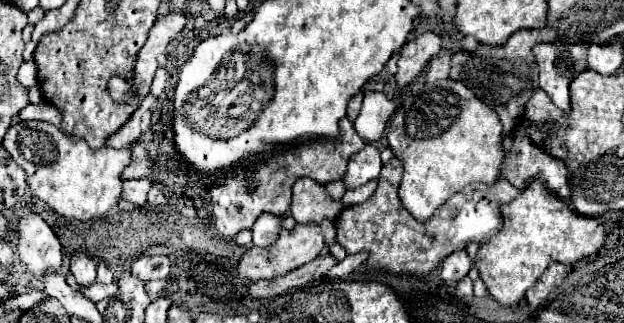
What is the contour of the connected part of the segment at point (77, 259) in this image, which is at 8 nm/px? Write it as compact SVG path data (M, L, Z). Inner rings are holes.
M76 253L72 257L70 271L76 277L76 283L82 287L90 287L96 281L96 263L90 257L86 257L84 253Z

